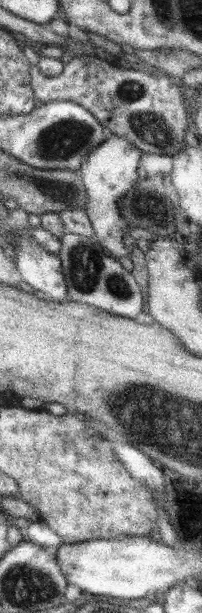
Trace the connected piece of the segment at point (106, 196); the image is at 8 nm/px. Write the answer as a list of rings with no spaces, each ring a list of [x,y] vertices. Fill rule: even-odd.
[[[111,134],[87,154],[85,162],[77,170],[88,197],[85,210],[95,234],[94,238],[108,255],[115,259],[130,255],[121,240],[124,238],[123,232],[127,232],[132,226],[121,217],[117,204],[138,180],[137,167],[140,166],[141,153],[129,140]]]

